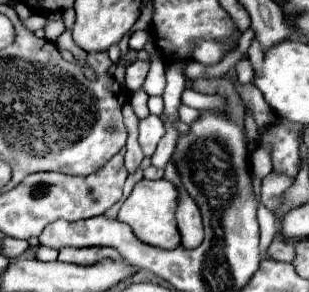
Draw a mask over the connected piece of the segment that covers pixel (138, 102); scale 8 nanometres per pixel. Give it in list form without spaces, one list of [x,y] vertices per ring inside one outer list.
[[[141,89],[141,91],[135,91],[131,95],[131,105],[133,105],[133,111],[139,119],[145,119],[149,115],[149,109],[147,109],[147,93]]]

